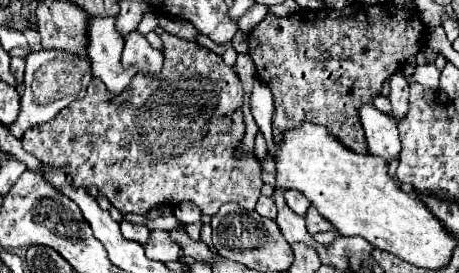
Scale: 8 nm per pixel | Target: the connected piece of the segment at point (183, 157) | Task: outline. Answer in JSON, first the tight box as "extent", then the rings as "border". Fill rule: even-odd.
{"extent":[21,34,263,214],"border":[[[161,34],[161,40],[163,40],[163,56],[165,56],[165,64],[163,64],[163,70],[161,74],[157,74],[155,78],[151,78],[151,74],[137,74],[129,86],[127,92],[123,92],[121,96],[111,96],[105,88],[105,84],[99,80],[99,78],[93,78],[89,88],[87,88],[87,94],[77,100],[77,102],[71,102],[69,106],[65,106],[65,110],[61,110],[57,114],[57,118],[41,124],[41,126],[35,126],[31,130],[25,132],[25,136],[21,138],[23,142],[23,150],[27,150],[29,154],[33,154],[35,158],[41,160],[41,164],[47,164],[51,168],[59,168],[59,166],[69,166],[69,176],[71,176],[71,184],[73,188],[91,188],[91,186],[97,186],[97,190],[109,198],[109,202],[123,214],[127,212],[135,212],[135,214],[147,214],[151,208],[159,206],[159,204],[169,204],[169,206],[177,206],[181,202],[193,202],[201,208],[203,214],[215,214],[219,210],[221,204],[225,202],[235,202],[247,210],[253,210],[255,208],[255,202],[261,194],[261,186],[263,186],[263,180],[261,180],[261,166],[257,162],[257,158],[253,156],[247,156],[247,158],[235,158],[233,150],[237,148],[237,144],[241,142],[243,134],[245,134],[245,124],[243,124],[243,114],[241,114],[241,104],[243,104],[243,88],[241,88],[241,80],[239,76],[235,74],[235,70],[231,66],[227,66],[223,62],[223,58],[203,46],[199,46],[197,42],[189,42],[189,40],[183,40],[179,36],[173,36],[173,34]]]}

